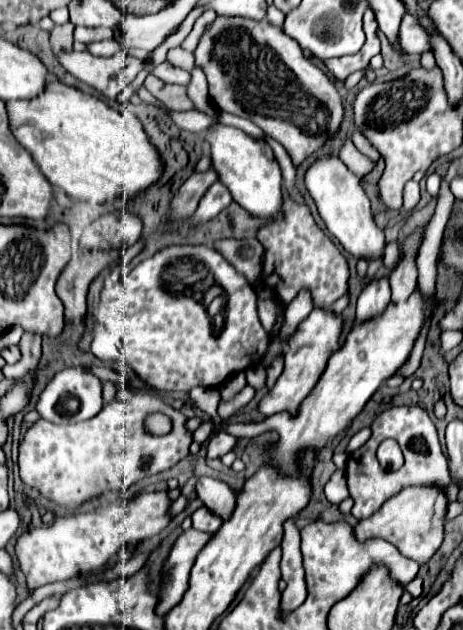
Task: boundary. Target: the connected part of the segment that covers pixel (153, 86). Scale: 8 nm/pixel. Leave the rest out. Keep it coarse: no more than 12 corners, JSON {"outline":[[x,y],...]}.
{"outline":[[148,75],[144,87],[166,107],[196,109],[182,85]]}

